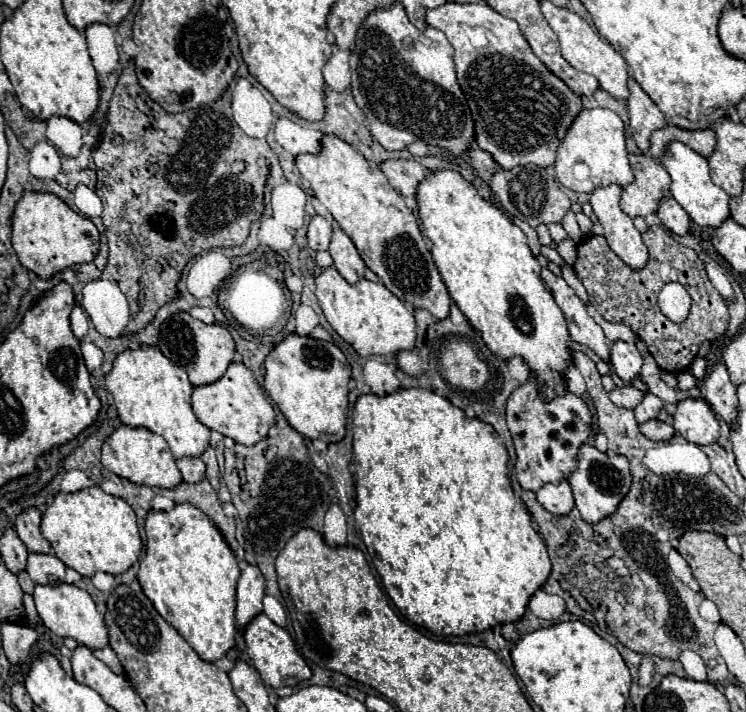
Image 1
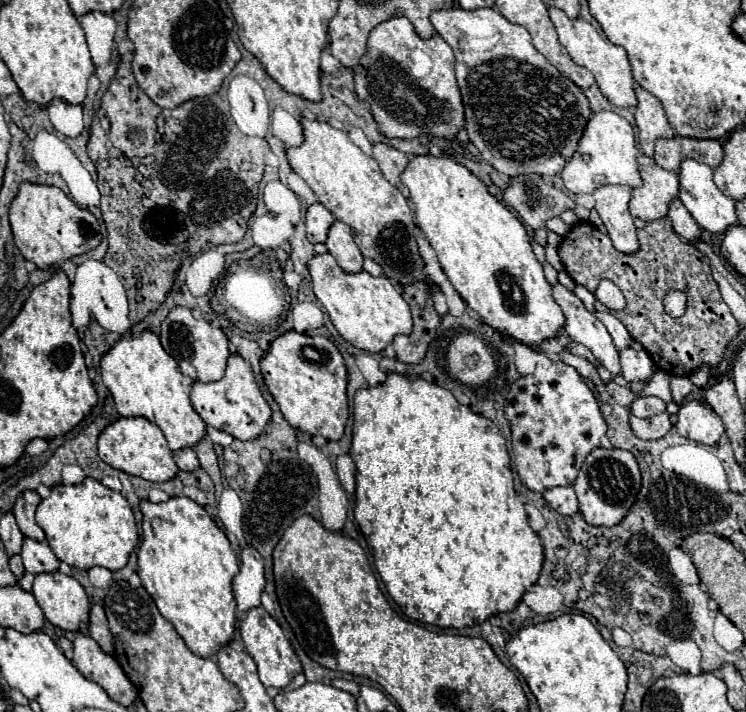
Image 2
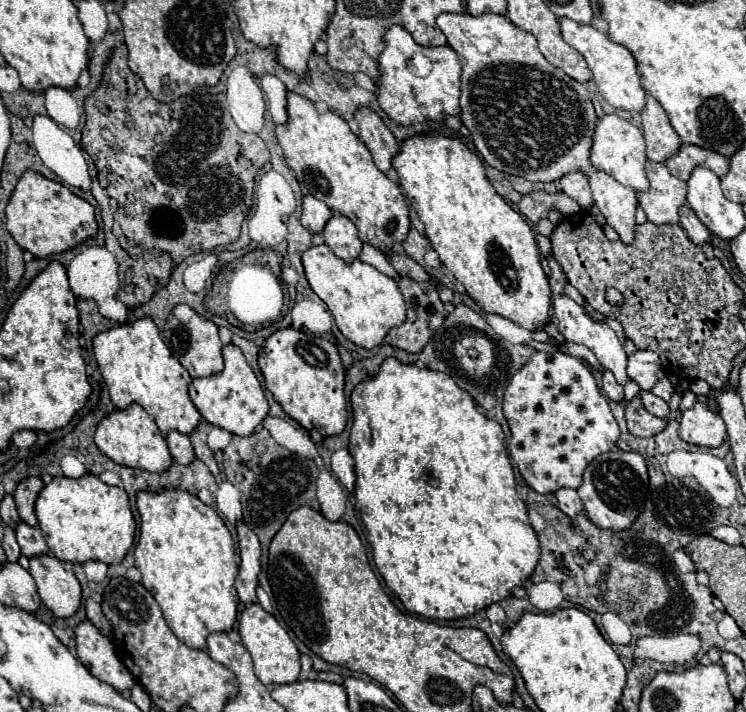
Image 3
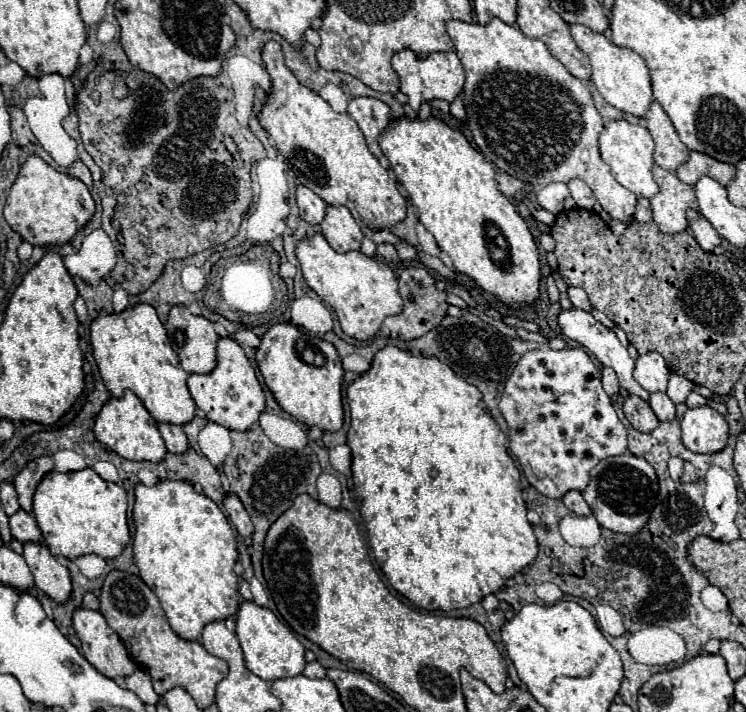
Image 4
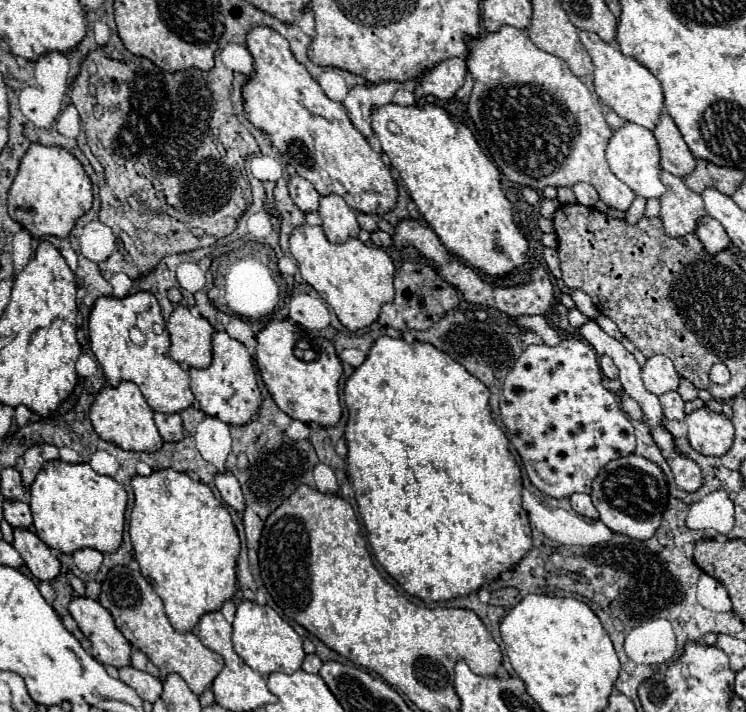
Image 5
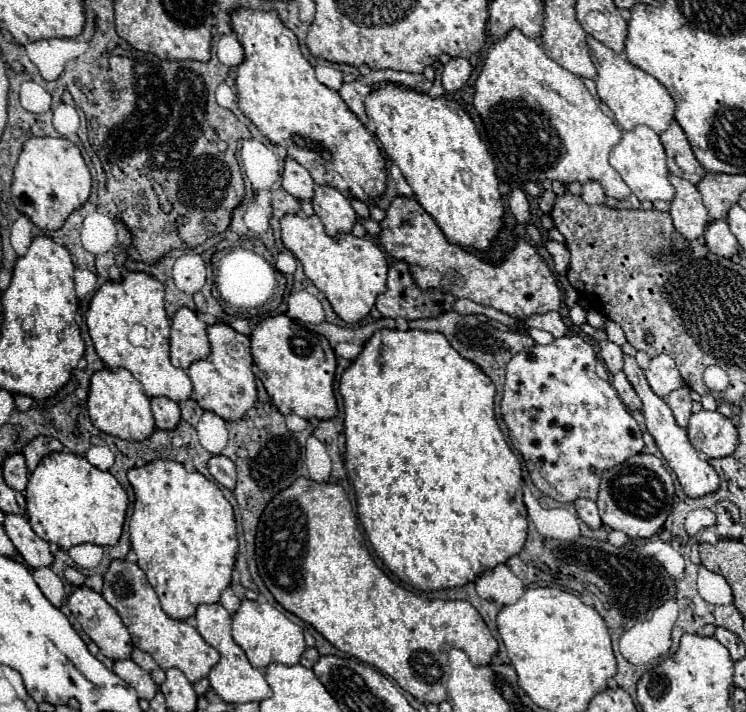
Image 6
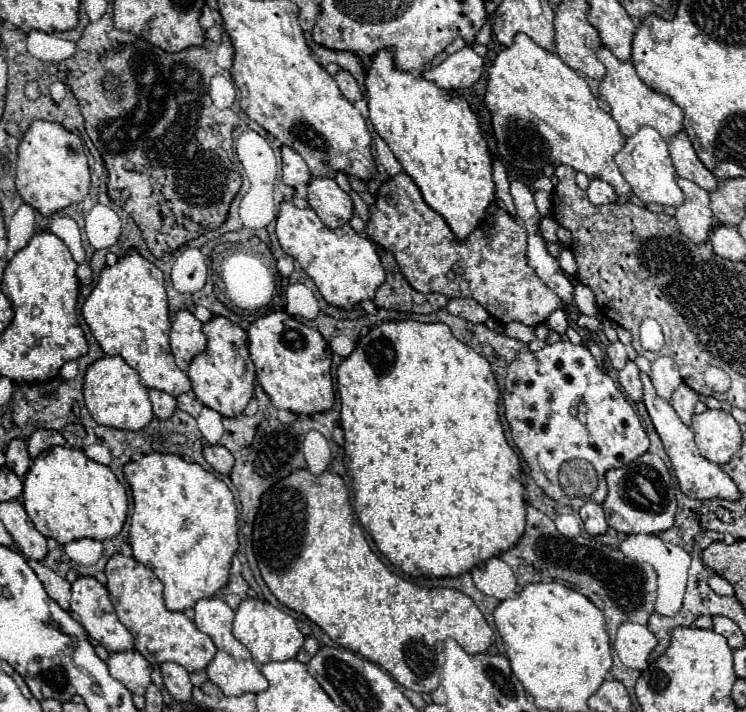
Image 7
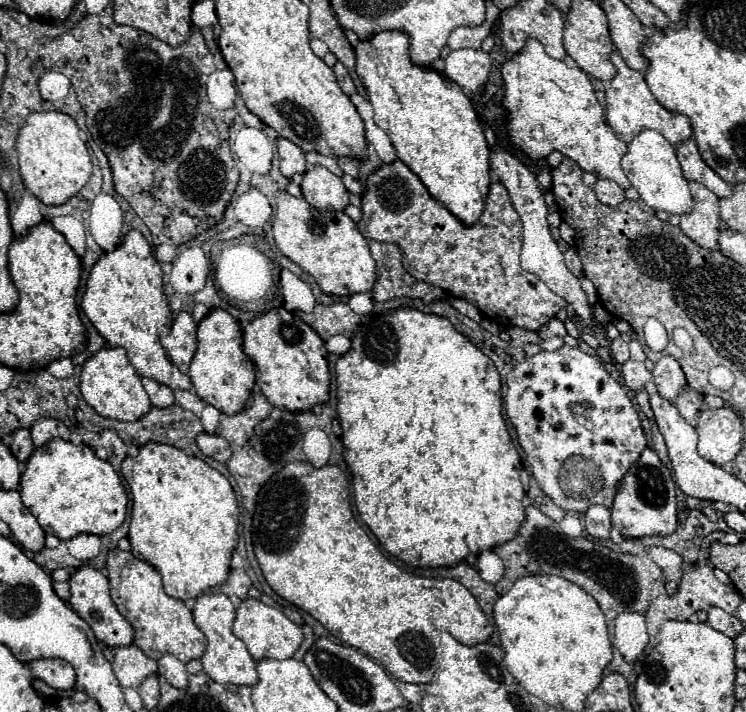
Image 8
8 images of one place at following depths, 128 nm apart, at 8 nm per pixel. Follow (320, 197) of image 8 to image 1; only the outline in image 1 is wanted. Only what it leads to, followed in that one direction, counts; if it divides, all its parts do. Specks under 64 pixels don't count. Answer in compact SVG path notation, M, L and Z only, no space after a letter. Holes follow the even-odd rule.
M334 230L328 252L330 252L332 260L334 260L336 270L340 272L340 276L342 276L350 286L354 286L354 284L364 276L366 264L364 264L364 260L360 258L358 250L354 248L352 240L350 240L342 230Z

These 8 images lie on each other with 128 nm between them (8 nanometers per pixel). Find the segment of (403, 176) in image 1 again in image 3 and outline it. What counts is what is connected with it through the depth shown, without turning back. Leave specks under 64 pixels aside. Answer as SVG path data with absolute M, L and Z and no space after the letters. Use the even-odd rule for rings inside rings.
M360 108L354 118L356 118L358 126L360 126L360 140L372 152L372 158L374 158L376 166L384 174L388 174L388 170L392 170L392 158L400 150L398 140L384 126L380 116L374 114L370 108Z

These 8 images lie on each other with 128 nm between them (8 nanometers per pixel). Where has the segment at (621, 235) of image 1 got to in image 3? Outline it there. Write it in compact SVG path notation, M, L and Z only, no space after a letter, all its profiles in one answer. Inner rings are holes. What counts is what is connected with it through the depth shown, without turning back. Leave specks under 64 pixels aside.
M440 14L436 24L460 58L460 118L470 130L484 162L504 174L522 176L530 182L556 182L568 172L582 170L592 186L594 206L618 232L620 242L632 244L634 212L638 206L636 190L622 186L604 172L592 170L588 162L598 120L588 90L552 66L538 50L536 38L530 32L520 30L500 14Z

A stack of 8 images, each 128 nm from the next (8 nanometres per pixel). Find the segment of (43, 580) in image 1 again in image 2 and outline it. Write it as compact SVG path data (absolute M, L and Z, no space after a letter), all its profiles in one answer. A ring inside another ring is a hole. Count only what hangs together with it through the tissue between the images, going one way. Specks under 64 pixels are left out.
M24 538L20 556L24 560L26 572L30 572L34 576L52 574L52 572L58 572L58 568L60 568L60 560L54 556L54 552L50 550L50 546L46 542L36 542L36 540Z

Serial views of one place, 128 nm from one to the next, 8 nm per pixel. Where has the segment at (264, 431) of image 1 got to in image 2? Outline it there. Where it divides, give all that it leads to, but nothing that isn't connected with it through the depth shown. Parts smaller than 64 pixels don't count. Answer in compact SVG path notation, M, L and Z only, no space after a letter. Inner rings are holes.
M288 330L270 344L270 350L260 360L260 366L268 392L274 396L280 412L292 428L308 432L310 436L324 436L326 440L340 440L344 436L348 420L348 372L342 354L328 338L312 338L308 334ZM232 354L228 358L228 368L226 368L226 374L222 380L208 382L208 384L194 382L190 400L192 400L194 410L200 414L200 418L204 420L206 426L228 432L230 436L234 436L238 440L258 438L272 418L272 410L266 404L266 400L256 384L250 364L246 360L242 360L238 354Z

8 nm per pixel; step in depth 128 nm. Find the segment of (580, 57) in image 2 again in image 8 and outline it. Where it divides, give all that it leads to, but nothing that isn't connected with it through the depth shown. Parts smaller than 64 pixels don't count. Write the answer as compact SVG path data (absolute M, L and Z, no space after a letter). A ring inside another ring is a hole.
M614 50L610 54L612 64L616 66L616 74L610 82L604 84L604 94L606 94L606 120L612 126L612 130L618 134L620 140L630 142L638 132L652 128L656 132L660 132L670 144L678 144L680 140L686 140L692 136L692 128L690 128L690 118L684 114L676 114L668 108L664 108L662 104L656 102L656 98L652 96L652 92L648 90L646 82L644 82L644 74L636 72L632 68L628 68L622 60L622 56Z

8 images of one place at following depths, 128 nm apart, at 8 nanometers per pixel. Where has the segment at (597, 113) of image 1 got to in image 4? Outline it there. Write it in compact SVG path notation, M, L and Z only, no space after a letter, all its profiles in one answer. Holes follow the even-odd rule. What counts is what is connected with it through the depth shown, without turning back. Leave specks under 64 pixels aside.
M612 120L604 126L600 134L600 154L608 162L614 178L628 190L632 190L636 196L650 198L658 192L658 186L652 178L652 152L654 152L654 140L650 132L644 126L634 126L626 120ZM574 178L574 180L568 182L568 188L570 188L570 196L574 198L574 202L576 202L578 208L592 210L592 206L594 206L594 194L592 194L592 190L588 188L588 184L584 180Z

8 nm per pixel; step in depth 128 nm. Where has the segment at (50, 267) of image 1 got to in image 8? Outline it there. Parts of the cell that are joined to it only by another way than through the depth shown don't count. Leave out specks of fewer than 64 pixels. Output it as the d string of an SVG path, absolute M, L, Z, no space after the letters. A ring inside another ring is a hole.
M62 112L32 114L18 134L18 164L24 188L42 204L56 206L74 198L90 180L92 162L86 144L78 136L72 116Z

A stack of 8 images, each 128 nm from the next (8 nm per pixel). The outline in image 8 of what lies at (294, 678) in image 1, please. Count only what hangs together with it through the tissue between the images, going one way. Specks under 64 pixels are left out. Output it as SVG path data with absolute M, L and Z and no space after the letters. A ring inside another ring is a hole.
M246 598L236 608L236 620L234 620L234 634L246 642L250 654L254 660L262 658L274 658L274 660L286 660L294 656L296 648L302 642L302 630L278 608L268 606L256 598Z

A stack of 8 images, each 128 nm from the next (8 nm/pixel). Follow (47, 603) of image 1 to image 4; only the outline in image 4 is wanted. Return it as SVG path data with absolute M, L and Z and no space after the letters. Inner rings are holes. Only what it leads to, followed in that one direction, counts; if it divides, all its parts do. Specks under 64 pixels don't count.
M24 544L24 558L34 574L36 586L58 604L66 604L72 594L72 578L44 544Z

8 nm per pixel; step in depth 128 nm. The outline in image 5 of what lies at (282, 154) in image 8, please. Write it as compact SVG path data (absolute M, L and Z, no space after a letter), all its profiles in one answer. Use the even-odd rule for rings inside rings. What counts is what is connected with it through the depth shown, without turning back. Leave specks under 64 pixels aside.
M294 174L294 176L290 178L290 182L288 182L288 190L290 190L290 196L292 196L294 204L296 204L304 214L308 214L308 212L318 212L320 194L316 192L316 188L314 188L308 180L304 180L304 178L300 178L298 174Z

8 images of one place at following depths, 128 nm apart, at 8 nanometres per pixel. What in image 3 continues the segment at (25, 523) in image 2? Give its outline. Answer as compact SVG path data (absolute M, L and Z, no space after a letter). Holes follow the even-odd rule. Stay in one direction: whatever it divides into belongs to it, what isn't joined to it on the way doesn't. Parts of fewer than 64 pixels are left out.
M28 478L28 480L22 480L18 484L18 488L14 490L14 502L16 502L16 508L18 508L18 514L20 514L20 520L26 522L28 526L36 526L38 520L34 516L34 502L42 490L42 478Z

